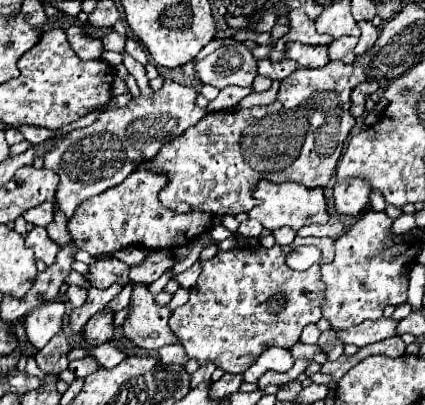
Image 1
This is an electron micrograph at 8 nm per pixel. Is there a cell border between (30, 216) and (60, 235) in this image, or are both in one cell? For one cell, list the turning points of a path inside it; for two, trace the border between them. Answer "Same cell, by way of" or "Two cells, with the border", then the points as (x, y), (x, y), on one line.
Two cells, with the border (45, 227), (48, 224), (50, 224), (50, 222), (52, 222), (52, 220), (55, 218), (56, 204)

